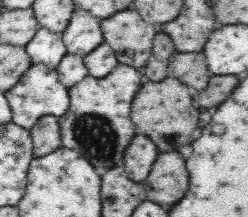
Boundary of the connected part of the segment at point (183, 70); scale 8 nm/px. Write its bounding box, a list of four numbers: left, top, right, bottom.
[169,52,211,90]

